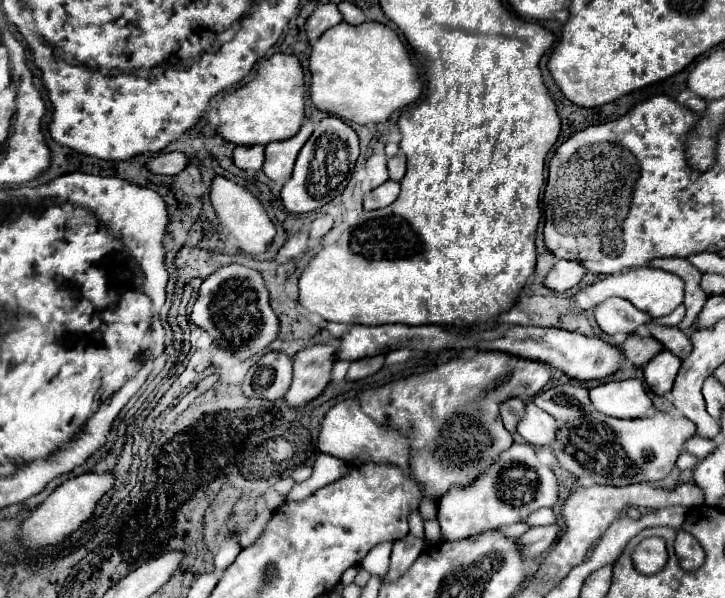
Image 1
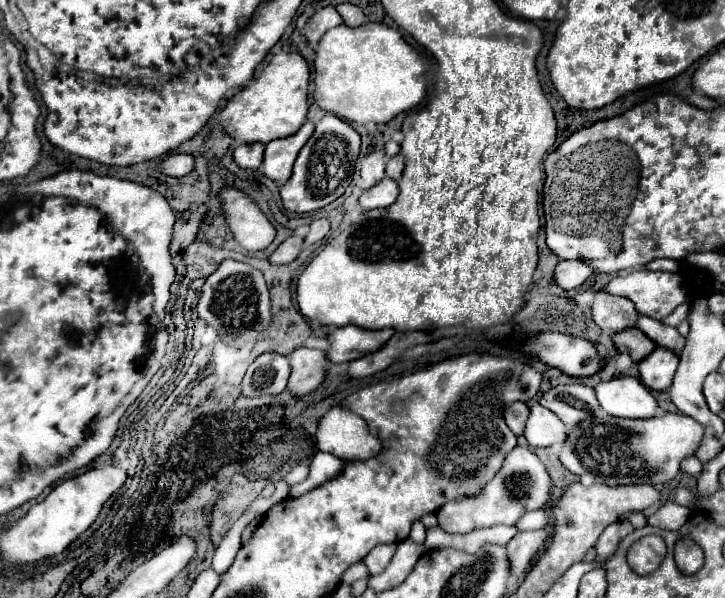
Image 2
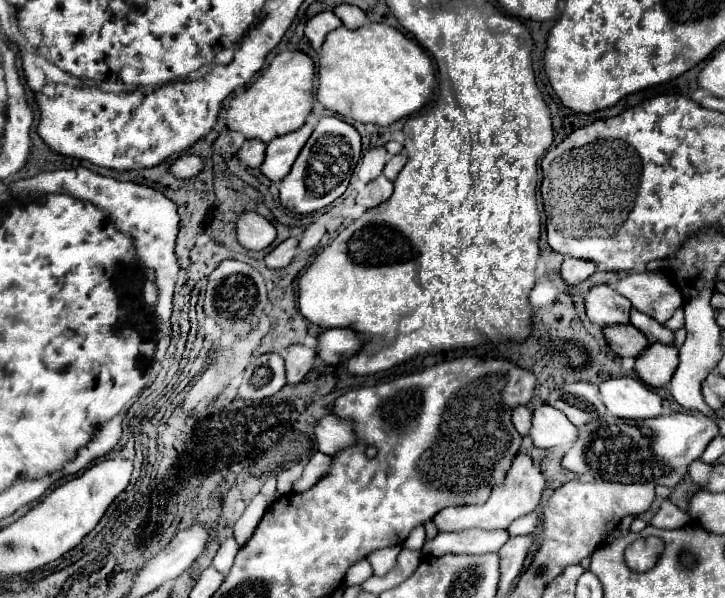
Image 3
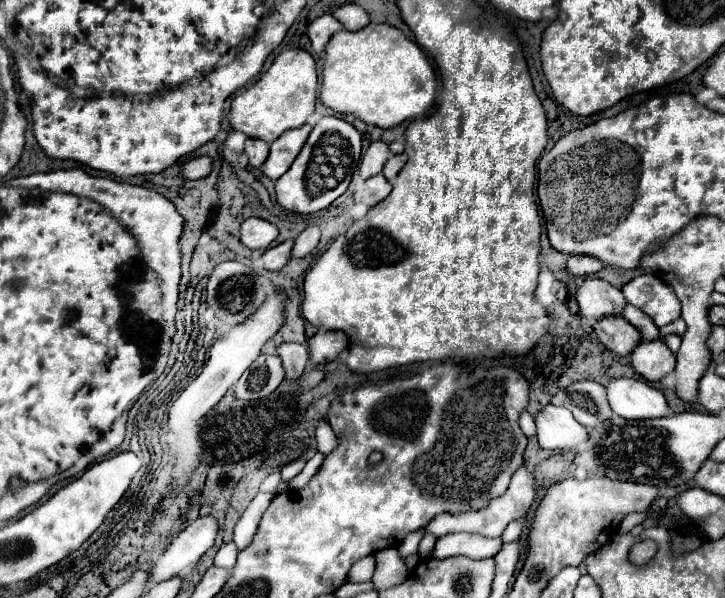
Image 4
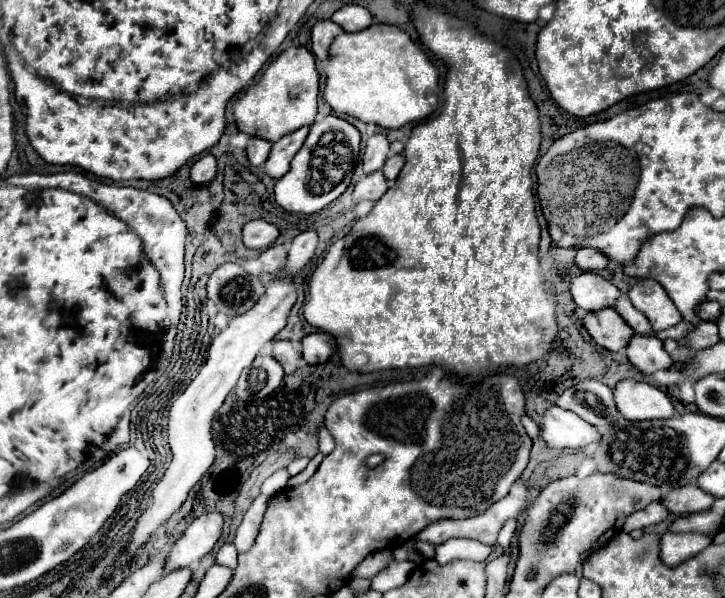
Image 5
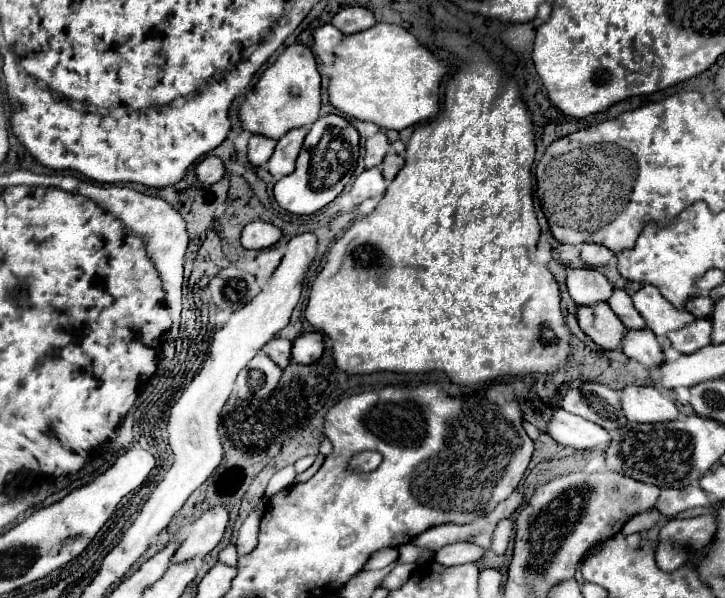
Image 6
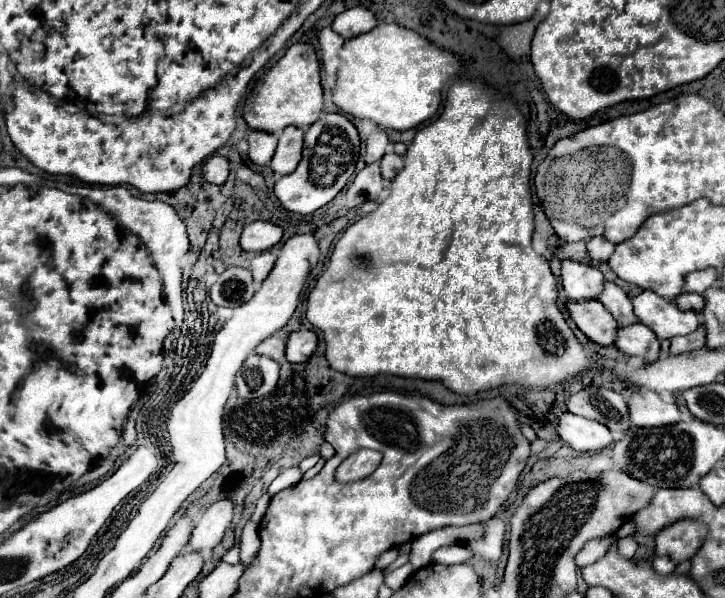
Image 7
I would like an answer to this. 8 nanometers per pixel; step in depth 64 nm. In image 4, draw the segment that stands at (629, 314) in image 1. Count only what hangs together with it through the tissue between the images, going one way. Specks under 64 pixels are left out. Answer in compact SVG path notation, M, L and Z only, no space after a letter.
M586 278L578 286L576 300L580 304L580 312L590 322L598 322L606 316L622 316L622 310L626 306L624 294L606 280L598 278Z

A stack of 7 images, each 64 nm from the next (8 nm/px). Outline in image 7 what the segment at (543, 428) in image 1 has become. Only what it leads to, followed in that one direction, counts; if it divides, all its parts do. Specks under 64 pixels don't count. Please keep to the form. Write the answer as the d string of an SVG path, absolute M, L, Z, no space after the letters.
M570 412L560 414L556 434L578 452L604 450L612 442L612 434L604 424Z

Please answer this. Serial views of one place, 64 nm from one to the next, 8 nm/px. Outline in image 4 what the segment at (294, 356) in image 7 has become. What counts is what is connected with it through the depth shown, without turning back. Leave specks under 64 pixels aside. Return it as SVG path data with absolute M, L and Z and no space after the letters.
M318 332L310 338L310 360L314 364L328 364L348 350L348 336L344 332Z

